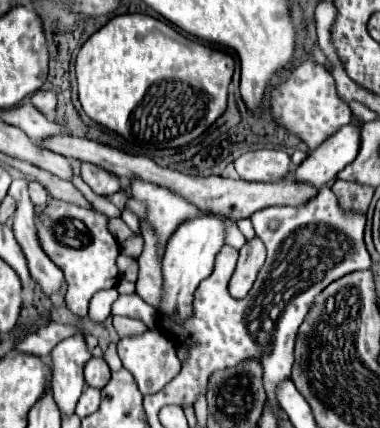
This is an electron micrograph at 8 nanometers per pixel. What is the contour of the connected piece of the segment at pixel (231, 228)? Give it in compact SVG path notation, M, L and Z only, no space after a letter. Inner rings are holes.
M220 217L220 219L226 223L226 245L232 245L232 247L240 249L240 247L246 243L244 235L240 233L240 229L236 227L236 223L232 223L232 221L224 219L224 217Z

